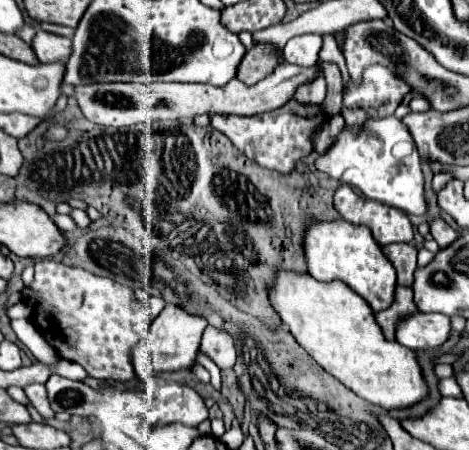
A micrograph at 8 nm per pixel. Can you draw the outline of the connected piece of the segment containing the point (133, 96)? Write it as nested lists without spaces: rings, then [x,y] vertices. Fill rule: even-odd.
[[[281,63],[271,75],[255,85],[243,85],[239,79],[229,81],[225,87],[201,83],[91,83],[75,87],[75,97],[83,115],[105,127],[125,127],[137,123],[155,123],[165,119],[193,119],[195,115],[257,115],[263,111],[285,105],[295,87],[315,77],[315,69]]]

